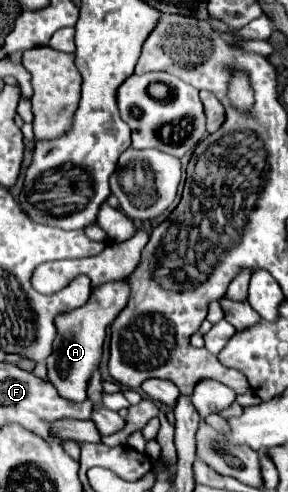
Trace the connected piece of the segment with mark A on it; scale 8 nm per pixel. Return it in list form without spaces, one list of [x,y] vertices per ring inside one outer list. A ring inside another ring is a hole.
[[[110,282],[96,288],[90,300],[66,316],[58,316],[56,328],[58,336],[54,340],[54,352],[48,356],[48,380],[54,384],[58,394],[70,402],[84,402],[88,380],[102,356],[102,342],[106,336],[106,326],[114,322],[114,318],[128,304],[130,286],[126,282]]]

